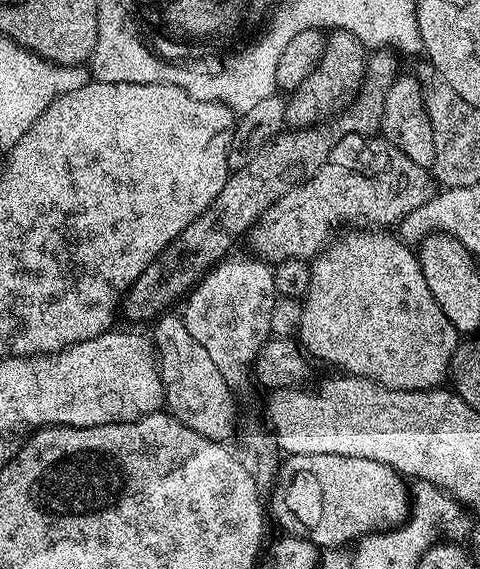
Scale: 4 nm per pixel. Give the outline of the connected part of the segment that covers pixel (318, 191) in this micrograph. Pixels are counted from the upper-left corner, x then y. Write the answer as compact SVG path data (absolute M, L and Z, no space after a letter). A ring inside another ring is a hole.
M343 137L340 143L338 140L337 147L338 150L340 147L341 150L347 151L347 163L335 163L336 161L322 163L317 169L317 173L313 173L313 177L309 177L309 181L305 181L296 187L291 187L289 193L285 193L277 201L273 201L271 205L259 214L259 218L251 224L249 238L251 237L251 247L255 250L252 252L258 258L264 261L278 261L280 259L306 259L310 261L328 246L329 240L336 234L336 232L334 233L335 227L341 226L342 223L348 223L348 228L351 229L391 229L402 223L403 218L409 213L413 213L417 209L424 207L433 197L433 190L431 191L431 187L433 188L433 179L429 174L428 168L409 161L409 157L405 157L405 153L401 153L401 149L393 146L388 139L382 137Z

